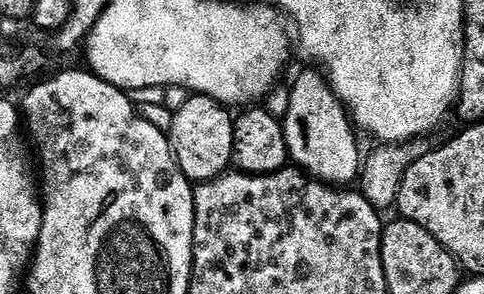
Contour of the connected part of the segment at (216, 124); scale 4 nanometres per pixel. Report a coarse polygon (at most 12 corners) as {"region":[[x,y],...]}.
{"region":[[214,98],[172,111],[169,143],[194,184],[233,161],[234,115]]}

